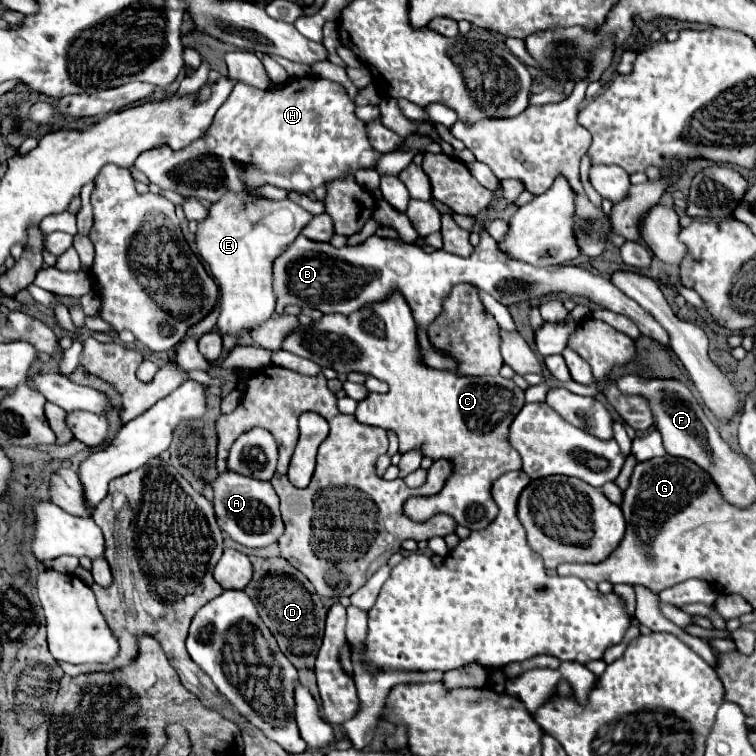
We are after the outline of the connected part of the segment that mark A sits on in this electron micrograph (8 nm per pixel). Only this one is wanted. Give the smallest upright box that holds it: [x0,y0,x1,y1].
[214,471,284,547]

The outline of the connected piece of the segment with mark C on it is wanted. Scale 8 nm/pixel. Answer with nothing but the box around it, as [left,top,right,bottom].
[282,293,524,529]

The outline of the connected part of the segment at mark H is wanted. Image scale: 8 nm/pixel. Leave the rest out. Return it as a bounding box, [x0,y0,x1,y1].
[136,77,372,203]

